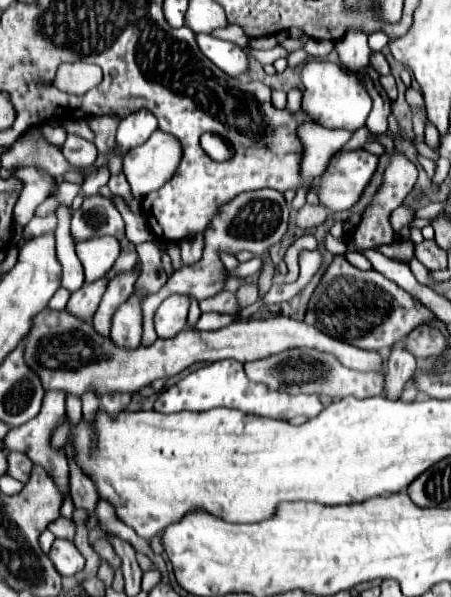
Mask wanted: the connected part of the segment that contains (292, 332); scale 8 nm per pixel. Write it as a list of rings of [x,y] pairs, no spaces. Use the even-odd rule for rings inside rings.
[[[43,310],[31,322],[29,334],[21,342],[25,364],[41,378],[45,390],[63,390],[65,394],[83,396],[87,390],[93,390],[97,396],[109,392],[137,392],[143,386],[149,386],[155,380],[171,378],[187,370],[197,362],[215,362],[233,358],[239,362],[267,358],[271,354],[279,354],[279,350],[289,348],[317,348],[327,350],[339,358],[347,368],[353,370],[381,370],[383,356],[377,352],[359,350],[355,346],[347,346],[347,342],[339,342],[329,338],[327,334],[315,330],[315,326],[307,326],[305,322],[297,322],[287,316],[271,316],[261,320],[243,320],[233,322],[219,330],[181,330],[175,338],[157,338],[151,346],[137,348],[121,348],[109,336],[101,336],[89,320],[81,320],[67,310]]]

